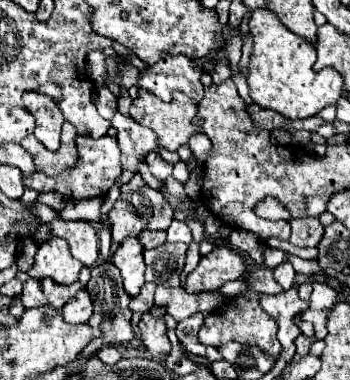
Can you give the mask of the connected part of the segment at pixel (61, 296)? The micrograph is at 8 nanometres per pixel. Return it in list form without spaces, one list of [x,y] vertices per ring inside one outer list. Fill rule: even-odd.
[[[41,278],[41,280],[39,280],[39,286],[41,286],[41,292],[43,292],[45,298],[47,298],[47,304],[53,306],[53,308],[57,308],[57,310],[61,310],[61,308],[69,302],[69,298],[73,298],[73,294],[75,294],[79,288],[83,288],[81,282],[63,286],[63,284],[57,284],[57,282],[49,280],[49,278]]]

